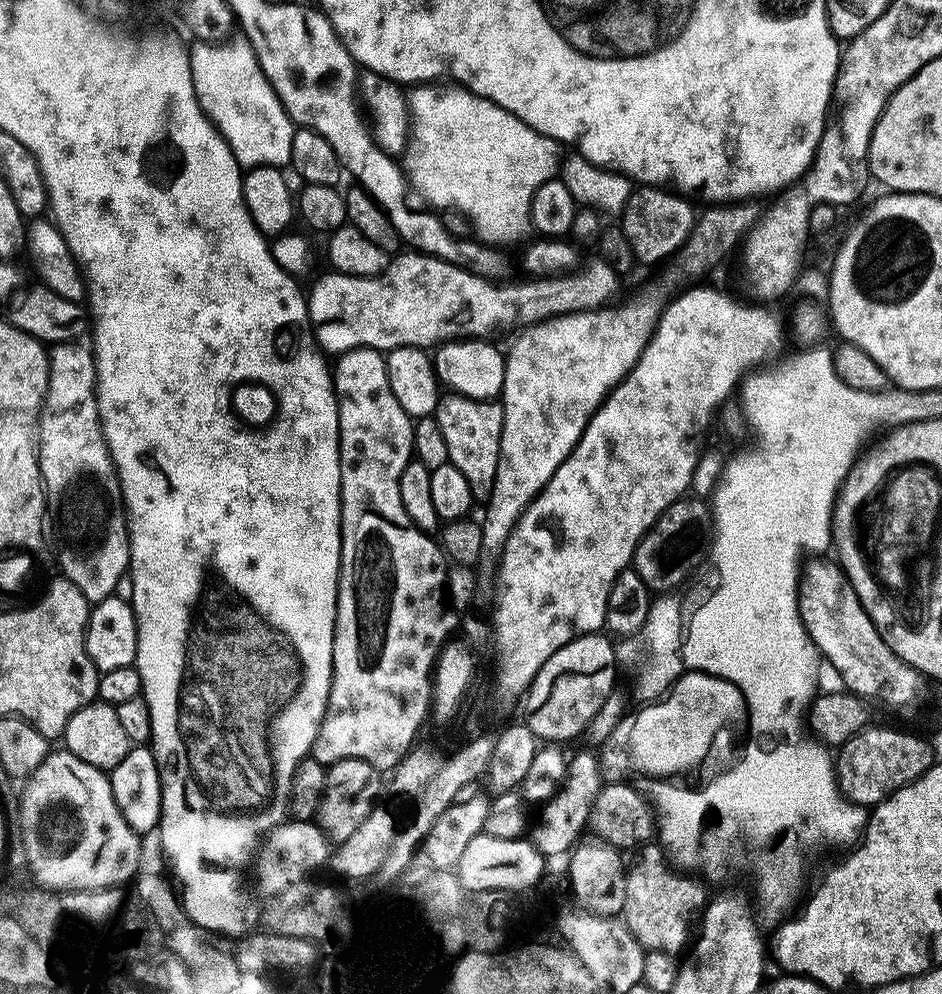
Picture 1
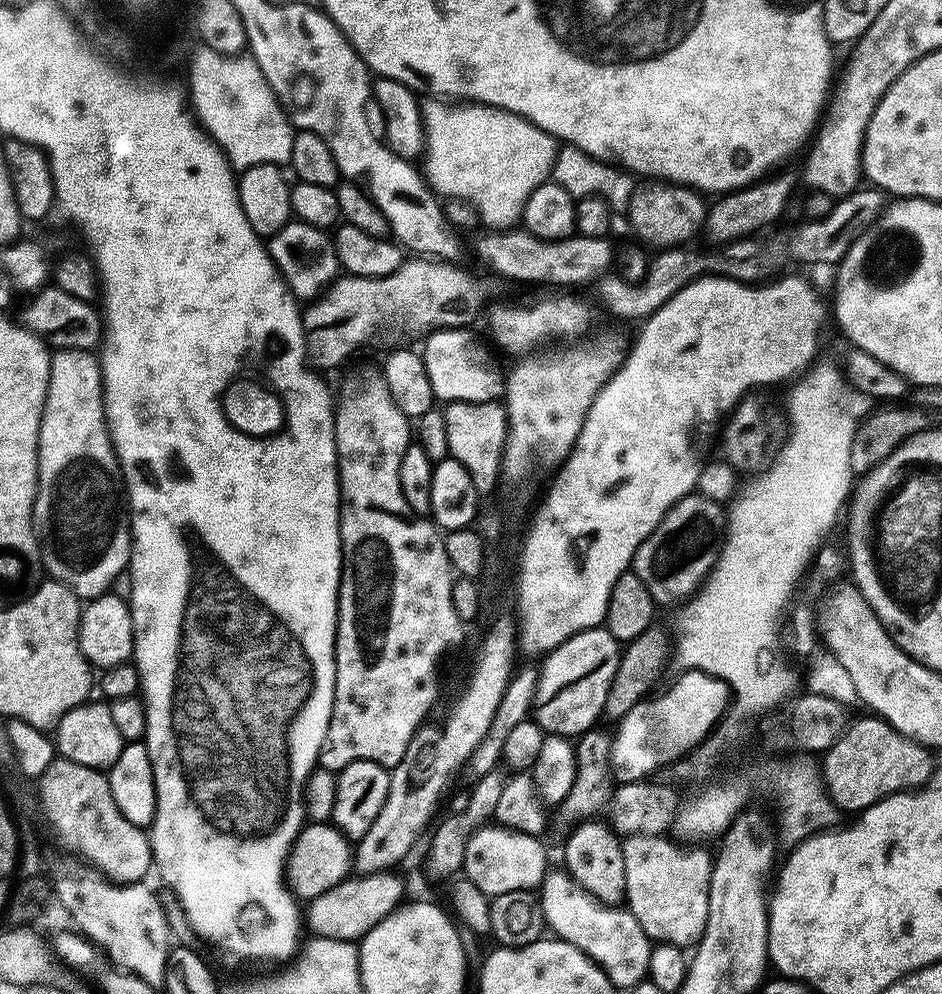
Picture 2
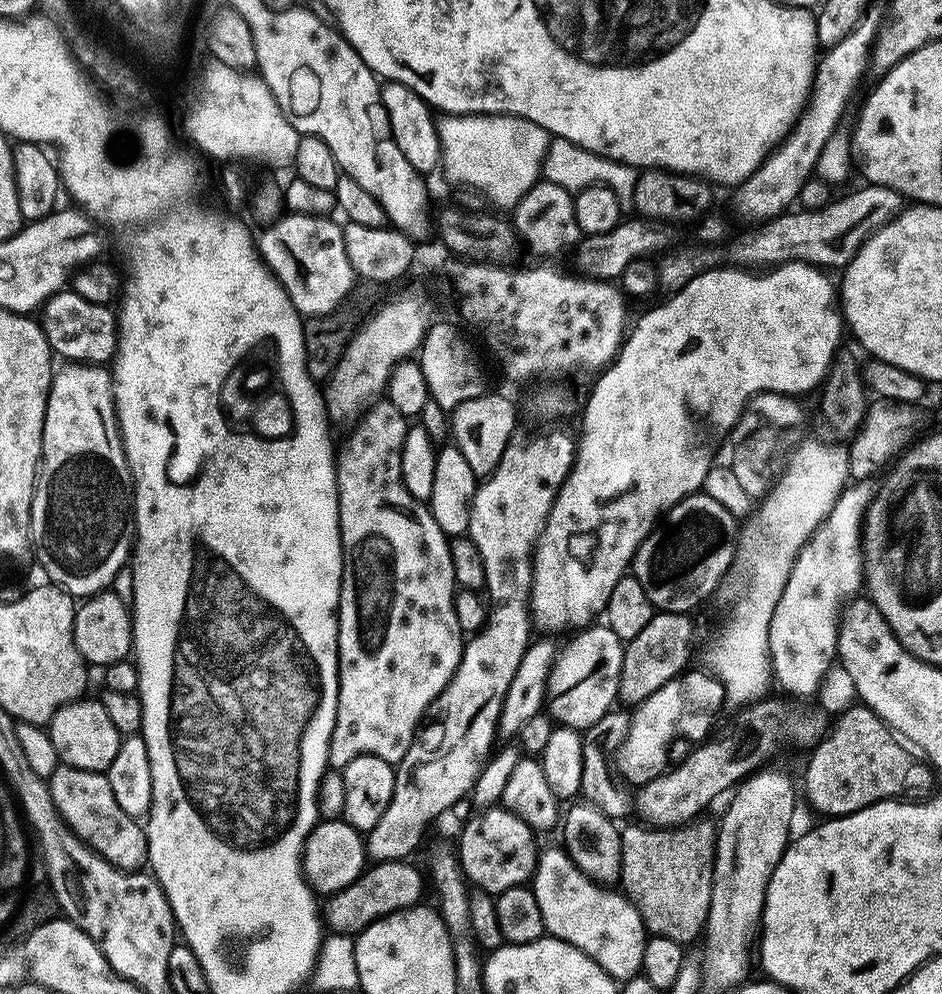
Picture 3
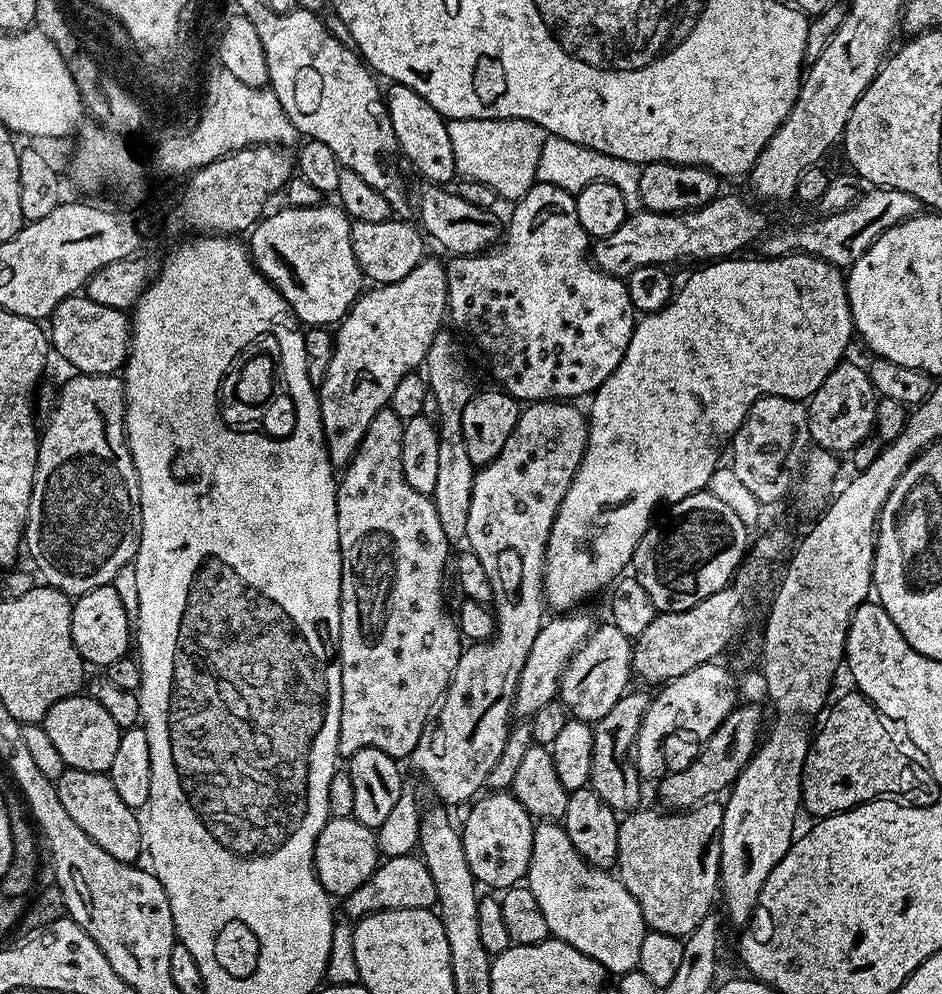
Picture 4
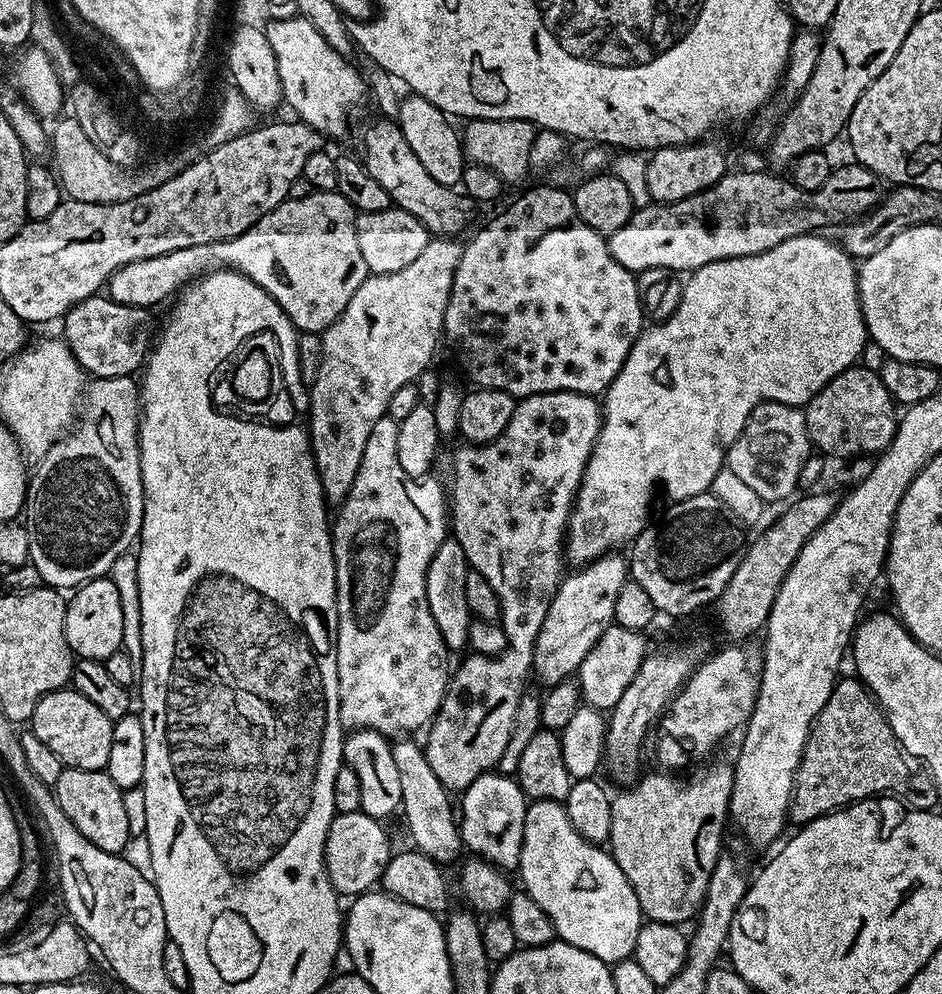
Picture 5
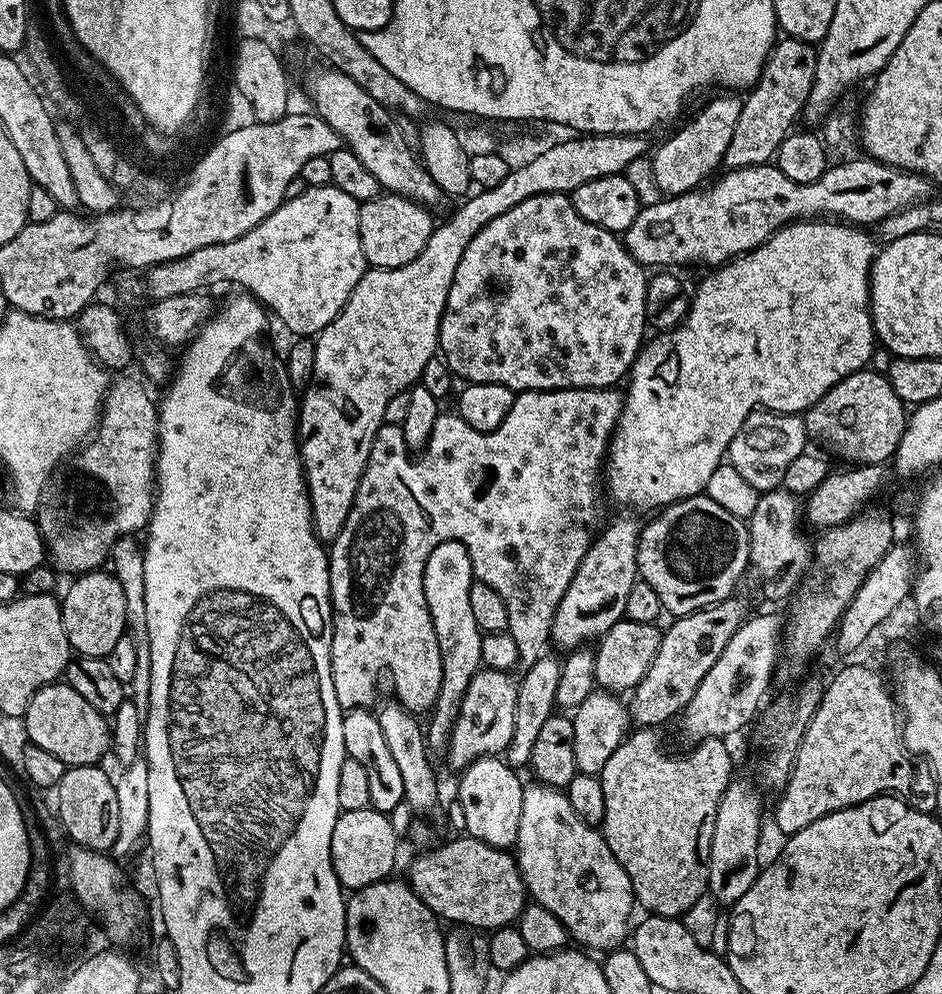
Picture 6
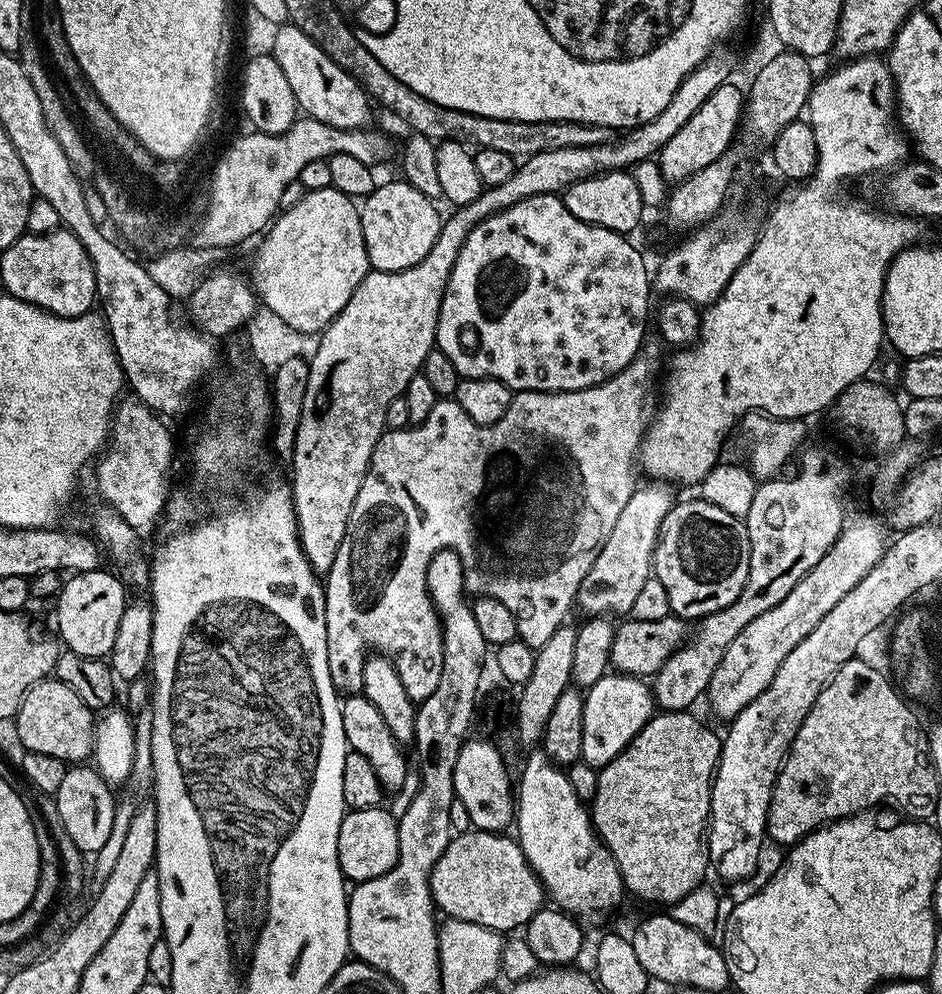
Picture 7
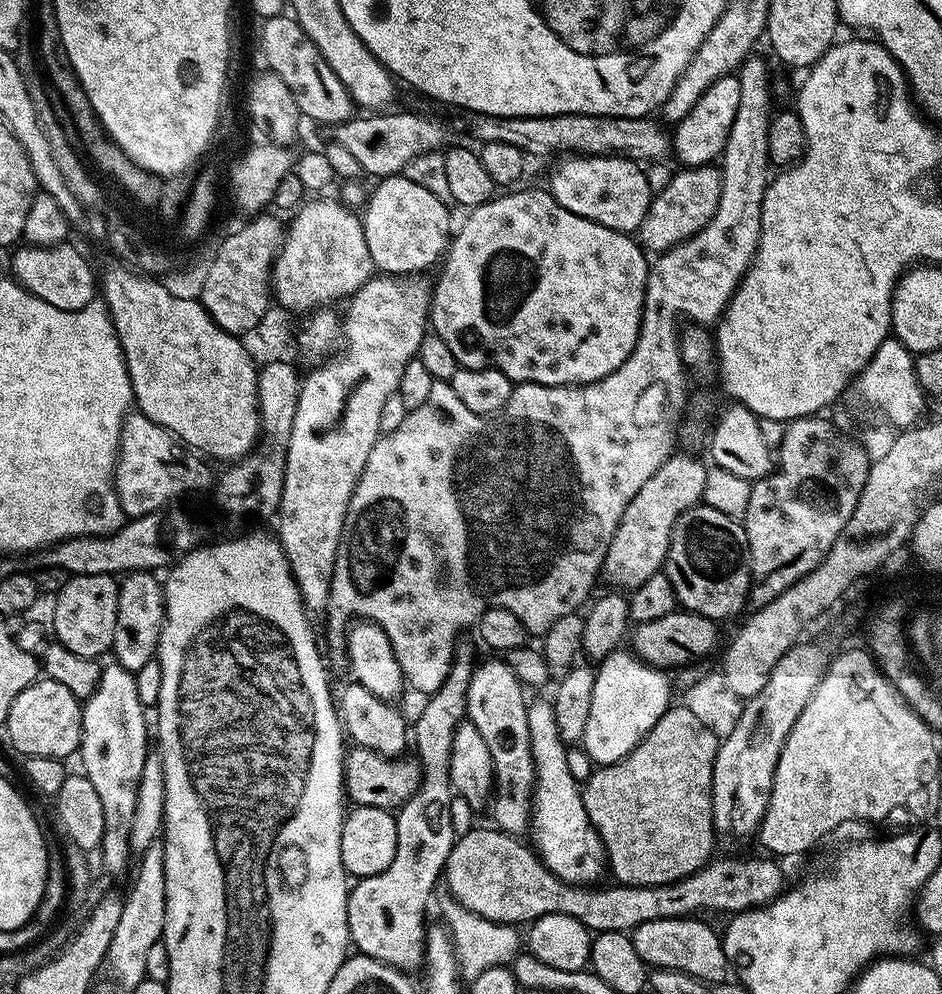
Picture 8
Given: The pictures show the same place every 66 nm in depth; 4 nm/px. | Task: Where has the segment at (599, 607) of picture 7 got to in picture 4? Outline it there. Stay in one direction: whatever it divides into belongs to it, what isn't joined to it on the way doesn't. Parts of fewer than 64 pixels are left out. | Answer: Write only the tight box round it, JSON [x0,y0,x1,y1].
[512,614,594,718]

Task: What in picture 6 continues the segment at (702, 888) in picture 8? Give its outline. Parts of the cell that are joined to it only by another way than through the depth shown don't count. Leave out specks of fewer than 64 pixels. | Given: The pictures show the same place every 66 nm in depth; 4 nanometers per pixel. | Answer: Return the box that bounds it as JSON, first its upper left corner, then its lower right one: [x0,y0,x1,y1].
[406,834,526,930]

